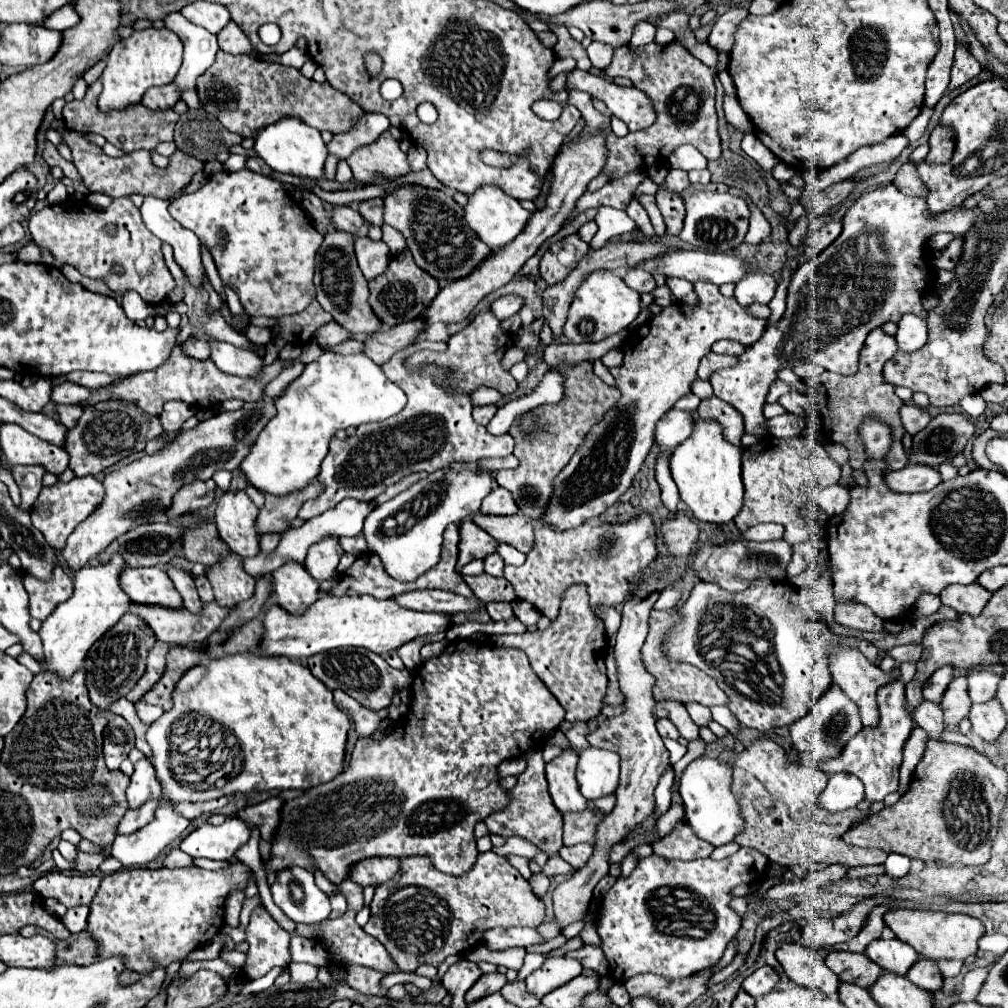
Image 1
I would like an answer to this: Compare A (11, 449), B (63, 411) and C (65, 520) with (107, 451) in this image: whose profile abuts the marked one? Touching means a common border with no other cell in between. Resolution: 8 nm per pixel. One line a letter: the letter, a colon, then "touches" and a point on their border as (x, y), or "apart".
A: touches (68, 456)
B: touches (78, 420)
C: touches (85, 476)

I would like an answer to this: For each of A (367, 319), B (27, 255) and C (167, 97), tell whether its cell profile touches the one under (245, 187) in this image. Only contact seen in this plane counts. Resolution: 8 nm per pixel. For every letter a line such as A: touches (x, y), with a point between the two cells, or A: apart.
A: touches (315, 268)
B: apart
C: apart

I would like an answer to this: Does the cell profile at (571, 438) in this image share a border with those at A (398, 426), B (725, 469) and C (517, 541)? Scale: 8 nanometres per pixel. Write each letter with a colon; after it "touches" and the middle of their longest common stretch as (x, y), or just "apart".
A: touches (511, 441)
B: apart
C: touches (527, 517)

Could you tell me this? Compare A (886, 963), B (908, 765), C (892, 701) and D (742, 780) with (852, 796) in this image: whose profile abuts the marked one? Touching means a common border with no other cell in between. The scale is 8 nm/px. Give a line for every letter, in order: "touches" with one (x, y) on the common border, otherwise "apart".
A: apart
B: apart
C: touches (856, 776)
D: touches (825, 807)

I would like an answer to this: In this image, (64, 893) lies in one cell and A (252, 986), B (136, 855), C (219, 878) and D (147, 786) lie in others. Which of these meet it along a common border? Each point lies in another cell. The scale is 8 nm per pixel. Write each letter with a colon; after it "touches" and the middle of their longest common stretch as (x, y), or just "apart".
A: apart
B: apart
C: touches (97, 892)
D: apart

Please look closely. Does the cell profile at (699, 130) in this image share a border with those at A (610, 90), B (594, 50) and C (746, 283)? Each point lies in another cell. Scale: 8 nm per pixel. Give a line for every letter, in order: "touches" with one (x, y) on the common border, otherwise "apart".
A: touches (653, 107)
B: touches (611, 59)
C: apart

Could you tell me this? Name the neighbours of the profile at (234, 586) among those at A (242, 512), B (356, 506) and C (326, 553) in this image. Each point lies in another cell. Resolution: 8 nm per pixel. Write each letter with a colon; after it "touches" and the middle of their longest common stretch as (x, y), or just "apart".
A: touches (236, 553)
B: touches (246, 572)
C: apart

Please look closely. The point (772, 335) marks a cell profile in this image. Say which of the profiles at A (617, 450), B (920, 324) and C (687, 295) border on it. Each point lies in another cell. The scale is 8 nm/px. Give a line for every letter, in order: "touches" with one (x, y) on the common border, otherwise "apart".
A: touches (757, 339)
B: touches (912, 311)
C: apart

